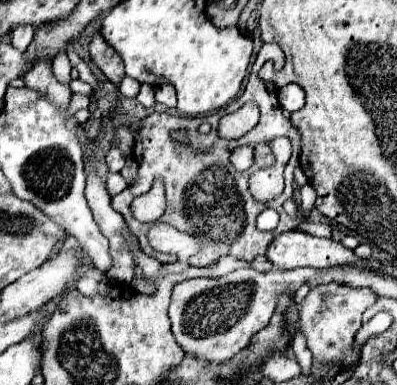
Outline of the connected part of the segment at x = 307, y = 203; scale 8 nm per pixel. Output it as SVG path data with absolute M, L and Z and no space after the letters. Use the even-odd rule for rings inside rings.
M304 184L300 188L300 210L308 214L314 208L314 200L316 200L316 190L310 184Z

